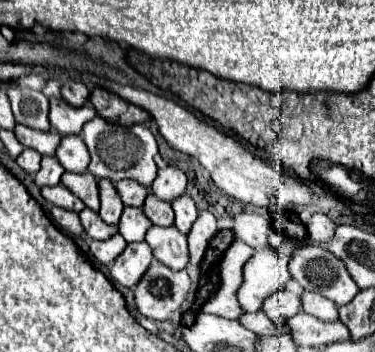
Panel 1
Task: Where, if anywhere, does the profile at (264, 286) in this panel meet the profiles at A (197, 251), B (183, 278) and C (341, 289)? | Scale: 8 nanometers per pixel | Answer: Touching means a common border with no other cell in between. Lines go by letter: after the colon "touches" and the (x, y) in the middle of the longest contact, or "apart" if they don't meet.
A: apart
B: apart
C: touches (289, 261)

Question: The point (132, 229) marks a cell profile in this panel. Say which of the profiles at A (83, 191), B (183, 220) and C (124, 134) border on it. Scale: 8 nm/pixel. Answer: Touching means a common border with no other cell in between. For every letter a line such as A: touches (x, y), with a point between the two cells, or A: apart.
A: apart
B: apart
C: apart

